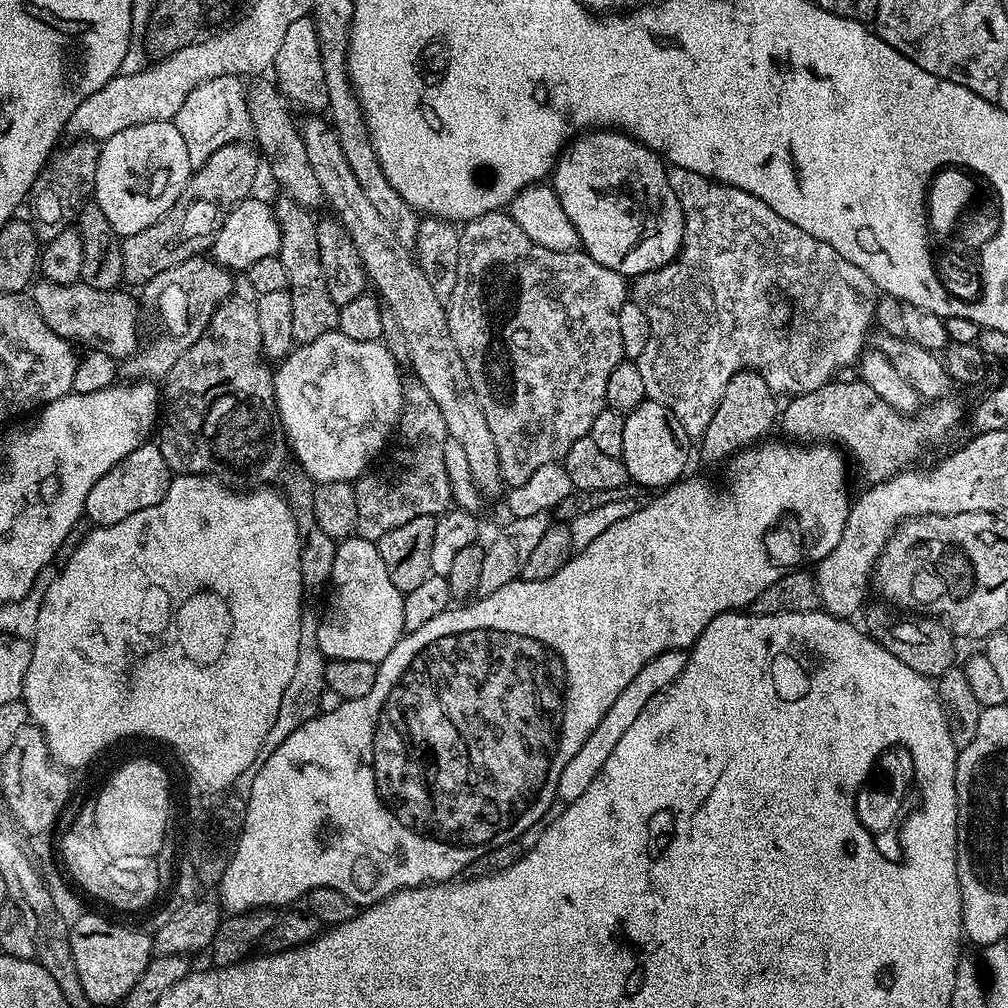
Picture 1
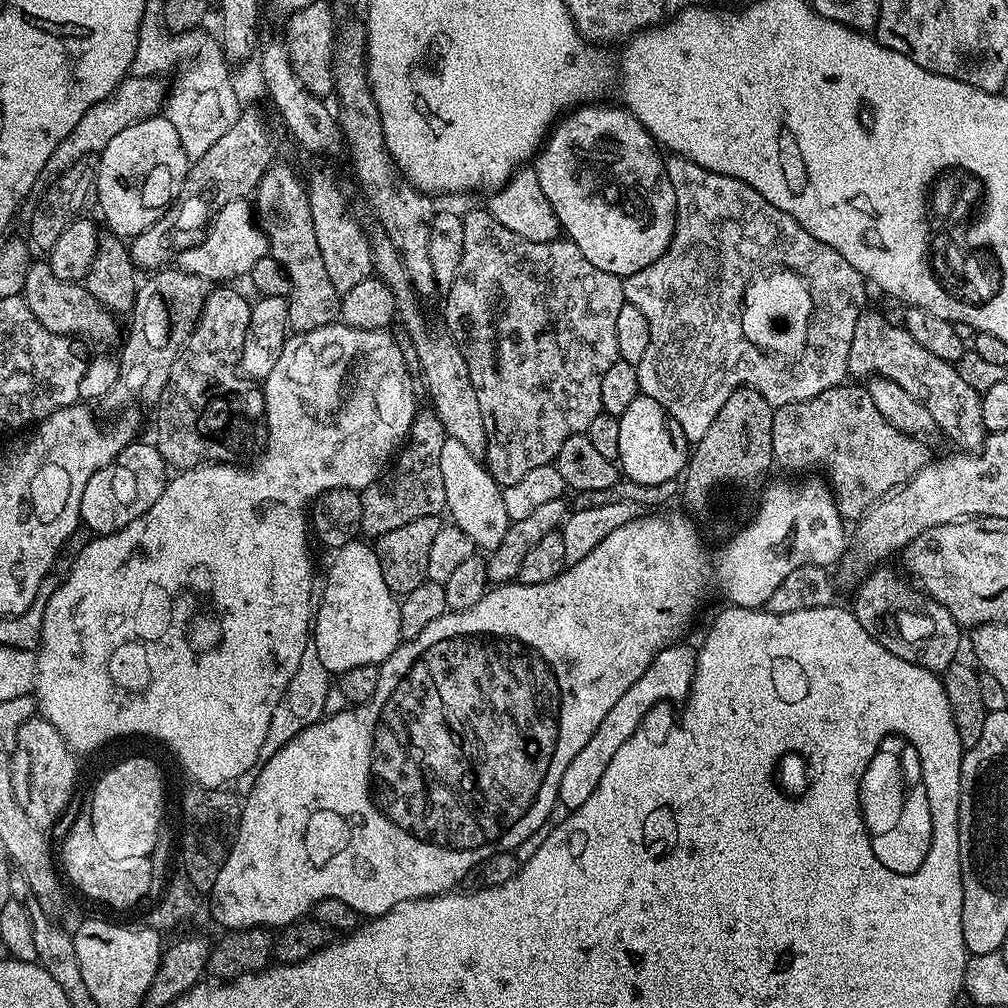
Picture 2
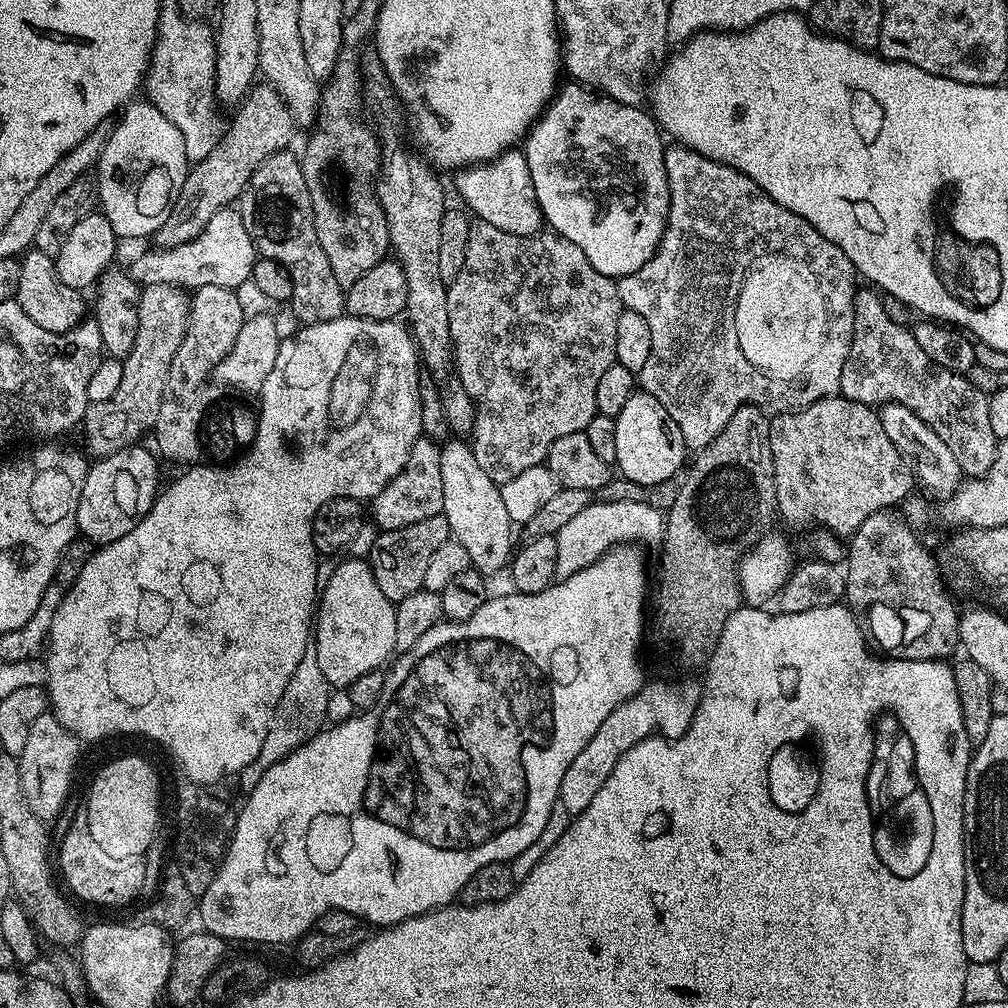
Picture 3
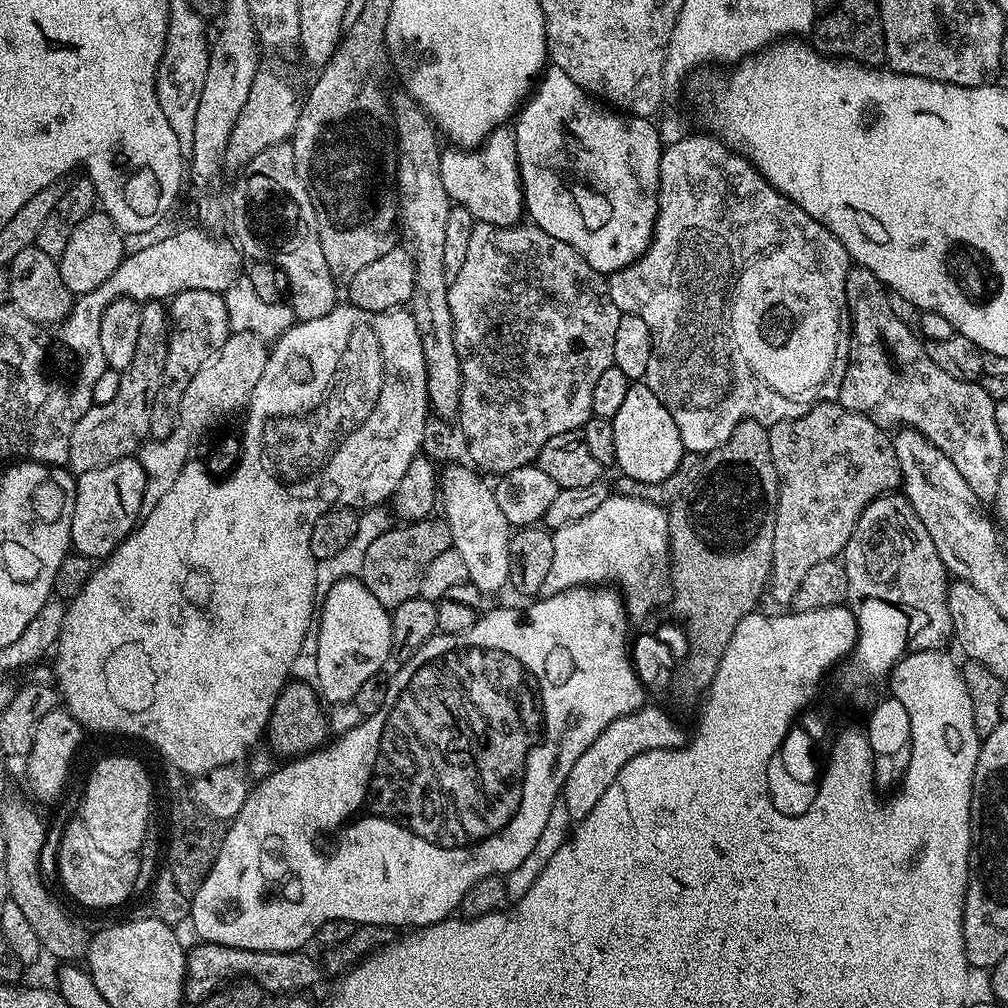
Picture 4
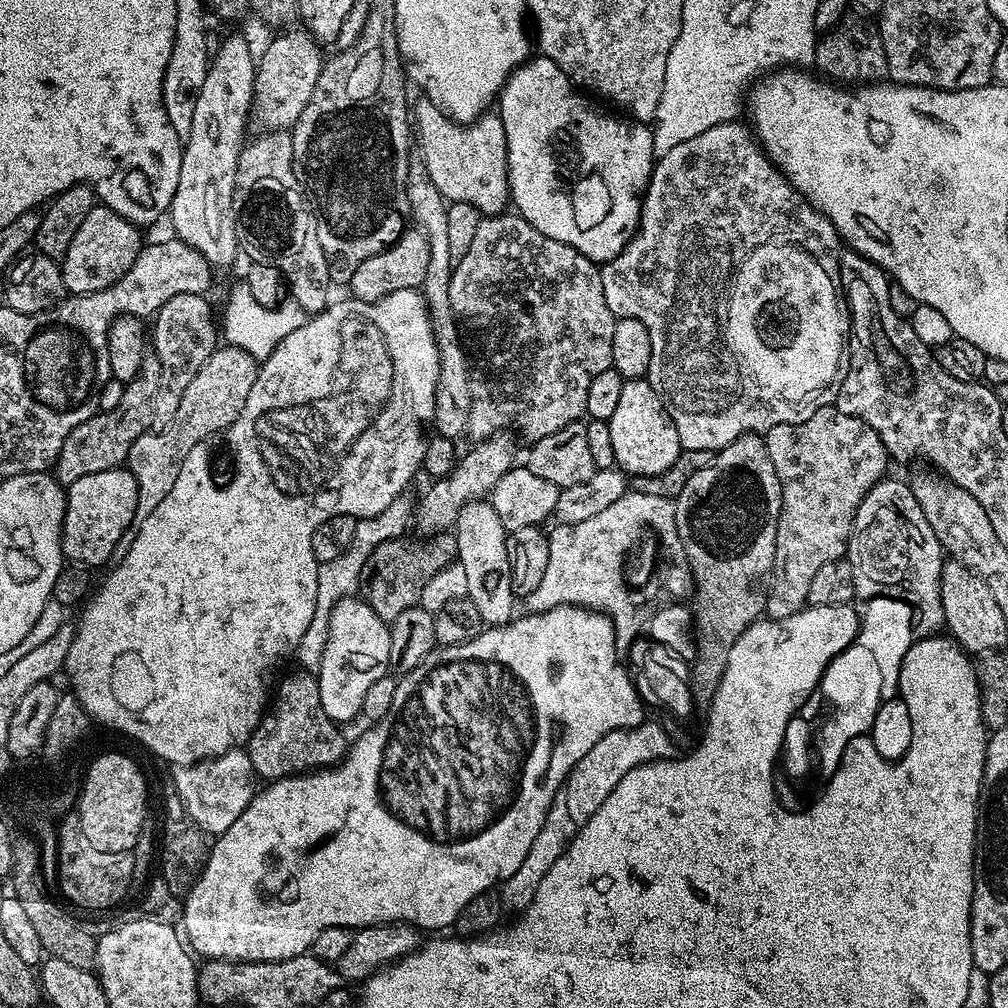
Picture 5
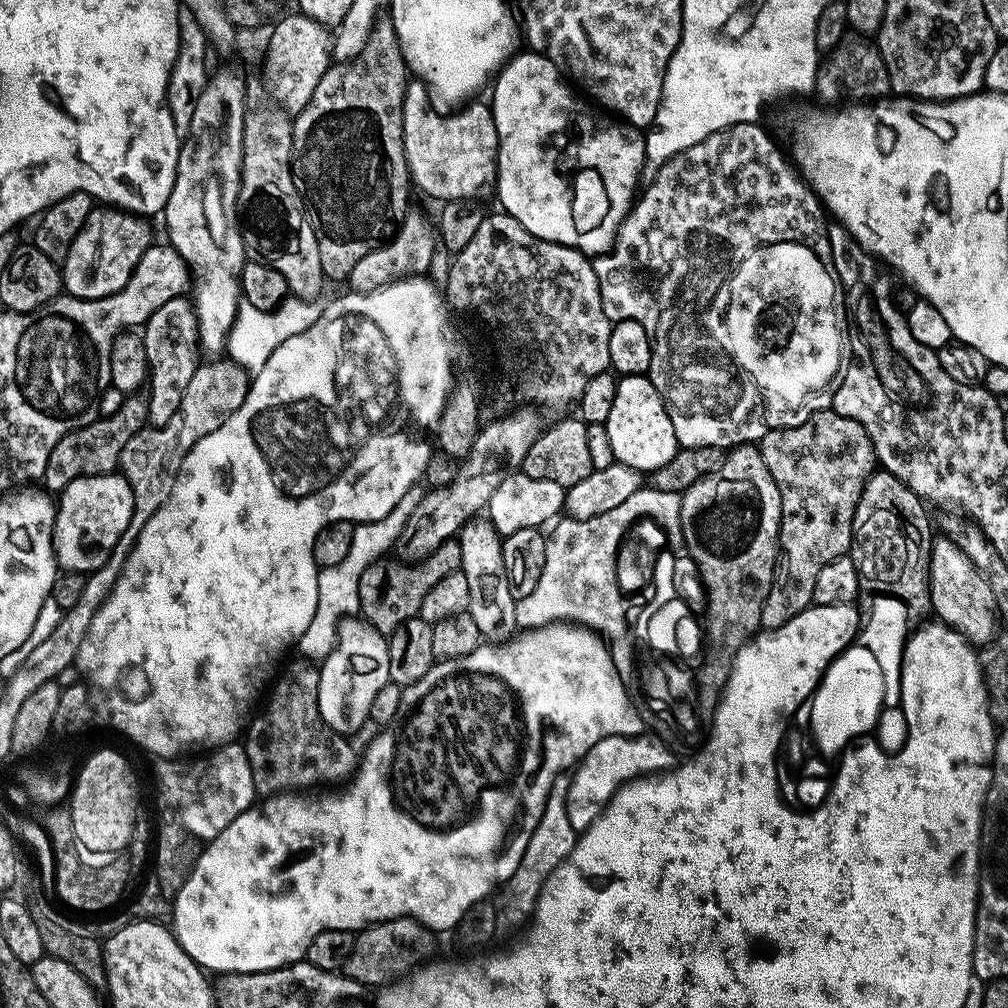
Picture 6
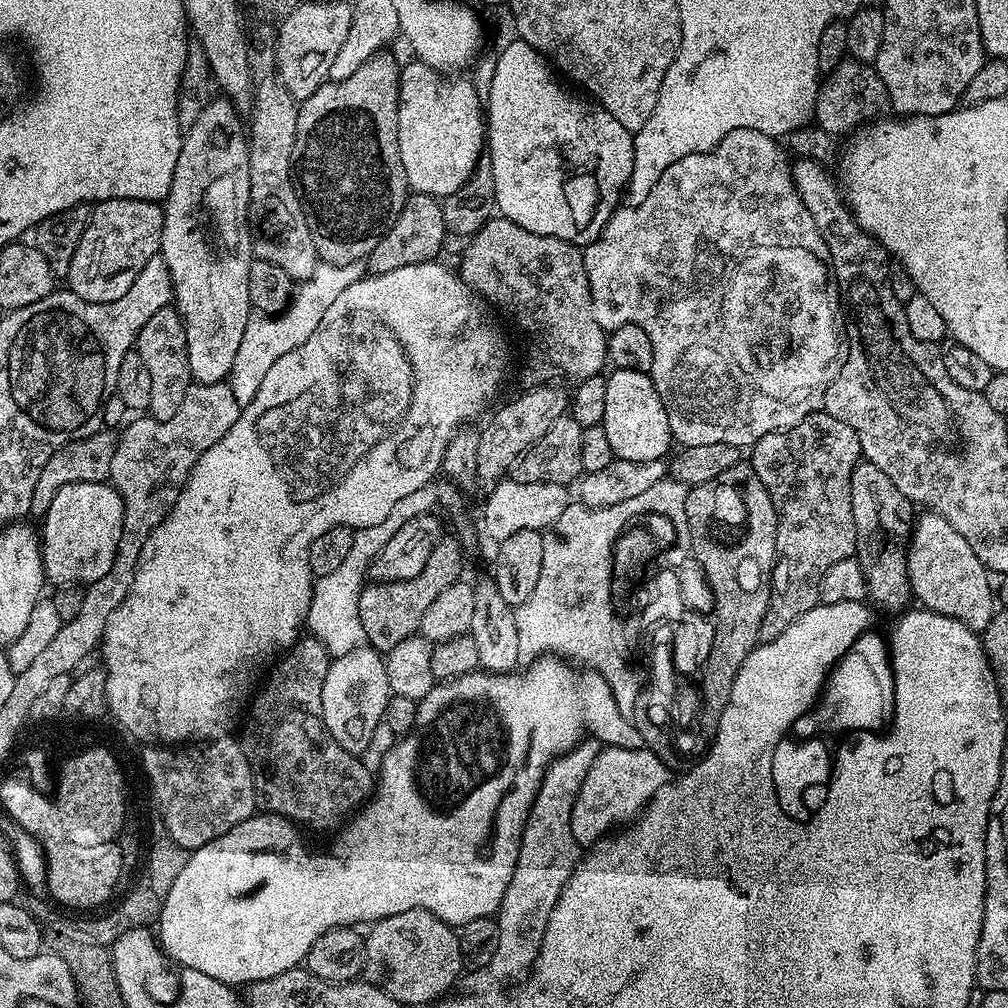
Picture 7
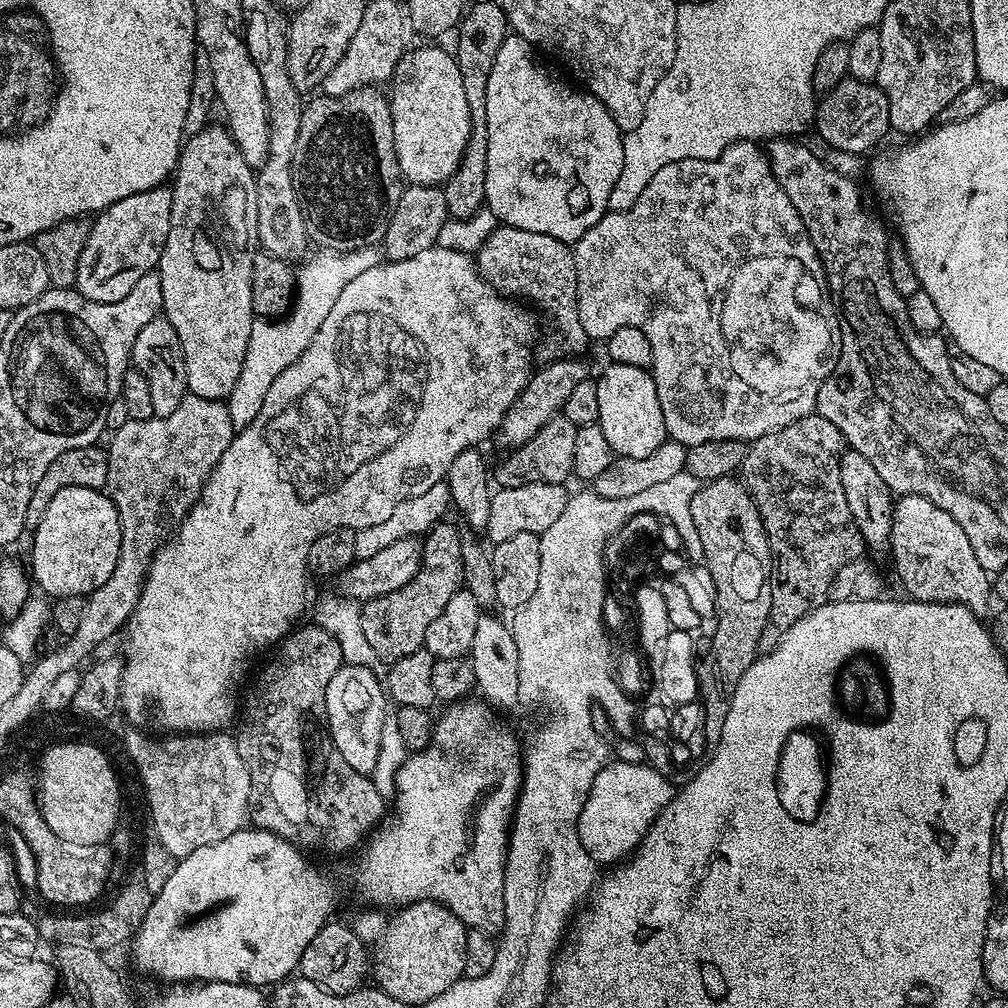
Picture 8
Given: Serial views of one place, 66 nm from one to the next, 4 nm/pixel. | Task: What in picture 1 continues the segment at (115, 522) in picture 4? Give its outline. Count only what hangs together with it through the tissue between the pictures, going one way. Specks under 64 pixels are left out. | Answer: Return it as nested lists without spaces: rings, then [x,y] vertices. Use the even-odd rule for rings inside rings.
[[[149,442],[138,446],[122,462],[118,462],[86,494],[84,516],[91,520],[93,525],[103,526],[122,522],[122,518],[130,518],[130,514],[138,514],[138,510],[146,510],[146,506],[154,506],[162,502],[166,490],[172,485],[174,473],[169,468],[166,458],[162,458],[159,443]]]

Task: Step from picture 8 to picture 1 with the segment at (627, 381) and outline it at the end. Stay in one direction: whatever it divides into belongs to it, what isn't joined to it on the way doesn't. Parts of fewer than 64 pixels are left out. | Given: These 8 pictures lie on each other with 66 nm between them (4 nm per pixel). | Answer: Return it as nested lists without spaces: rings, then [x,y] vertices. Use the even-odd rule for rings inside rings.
[[[644,399],[633,412],[627,413],[624,417],[624,429],[622,430],[622,459],[629,477],[633,481],[637,480],[640,484],[645,484],[652,490],[663,490],[670,484],[675,484],[677,480],[685,475],[684,467],[688,464],[688,444],[690,438],[686,430],[682,430],[682,422],[672,416],[666,406],[650,399]]]

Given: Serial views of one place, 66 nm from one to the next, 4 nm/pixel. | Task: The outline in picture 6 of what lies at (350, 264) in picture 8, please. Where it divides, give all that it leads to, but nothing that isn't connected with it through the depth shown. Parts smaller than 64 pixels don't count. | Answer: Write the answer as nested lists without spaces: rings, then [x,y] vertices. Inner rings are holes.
[[[290,294],[273,312],[267,312],[258,310],[258,306],[250,306],[248,300],[241,299],[240,309],[234,318],[234,326],[228,335],[227,355],[241,364],[245,372],[249,374],[260,372],[262,366],[266,366],[266,358],[270,358],[270,354],[274,354],[274,350],[278,350],[282,342],[314,326],[314,322],[321,313],[321,309],[315,308],[316,306],[311,300],[304,300],[301,296]]]

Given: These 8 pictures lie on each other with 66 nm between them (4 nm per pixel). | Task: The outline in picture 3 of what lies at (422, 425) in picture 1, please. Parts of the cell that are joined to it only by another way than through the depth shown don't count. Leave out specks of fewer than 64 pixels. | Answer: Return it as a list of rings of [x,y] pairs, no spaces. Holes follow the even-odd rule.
[[[416,440],[403,470],[371,500],[370,520],[380,532],[402,530],[402,526],[410,526],[413,522],[422,522],[426,518],[434,518],[443,513],[440,450],[441,445],[432,440]]]

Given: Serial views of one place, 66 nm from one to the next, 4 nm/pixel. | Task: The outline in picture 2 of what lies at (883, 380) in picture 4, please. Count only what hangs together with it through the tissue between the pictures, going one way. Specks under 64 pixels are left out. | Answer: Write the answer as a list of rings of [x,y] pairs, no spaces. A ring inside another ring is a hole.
[[[879,310],[861,312],[858,322],[854,326],[854,342],[850,342],[848,376],[852,378],[868,376],[867,378],[883,378],[898,382],[898,386],[902,386],[902,390],[906,390],[906,394],[910,394],[919,404],[926,406],[926,410],[930,410],[930,418],[934,418],[937,429],[941,433],[944,431],[960,447],[957,449],[972,454],[983,448],[986,433],[982,422],[981,393],[976,392],[974,386],[968,385],[961,378],[956,364],[948,364],[942,358],[934,358],[934,354],[930,354],[930,350],[922,350],[922,346],[918,346],[918,342],[914,342],[914,338],[910,338],[910,334],[904,327],[890,326]]]

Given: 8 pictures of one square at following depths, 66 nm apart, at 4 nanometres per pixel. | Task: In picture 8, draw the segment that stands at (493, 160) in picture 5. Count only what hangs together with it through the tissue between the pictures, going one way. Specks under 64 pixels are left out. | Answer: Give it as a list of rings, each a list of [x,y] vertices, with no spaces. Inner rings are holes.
[[[444,48],[405,51],[392,75],[391,88],[394,150],[401,177],[408,184],[443,185],[462,162],[472,125],[455,55]]]

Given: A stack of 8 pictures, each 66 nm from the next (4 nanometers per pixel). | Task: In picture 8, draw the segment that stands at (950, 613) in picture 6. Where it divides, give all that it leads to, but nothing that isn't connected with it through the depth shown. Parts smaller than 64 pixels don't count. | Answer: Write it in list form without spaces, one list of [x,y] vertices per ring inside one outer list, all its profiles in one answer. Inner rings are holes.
[[[902,496],[895,501],[893,510],[890,555],[896,563],[896,576],[904,583],[909,597],[935,604],[961,604],[971,612],[984,614],[988,598],[993,595],[990,573],[978,566],[966,530],[946,514],[930,498]]]

